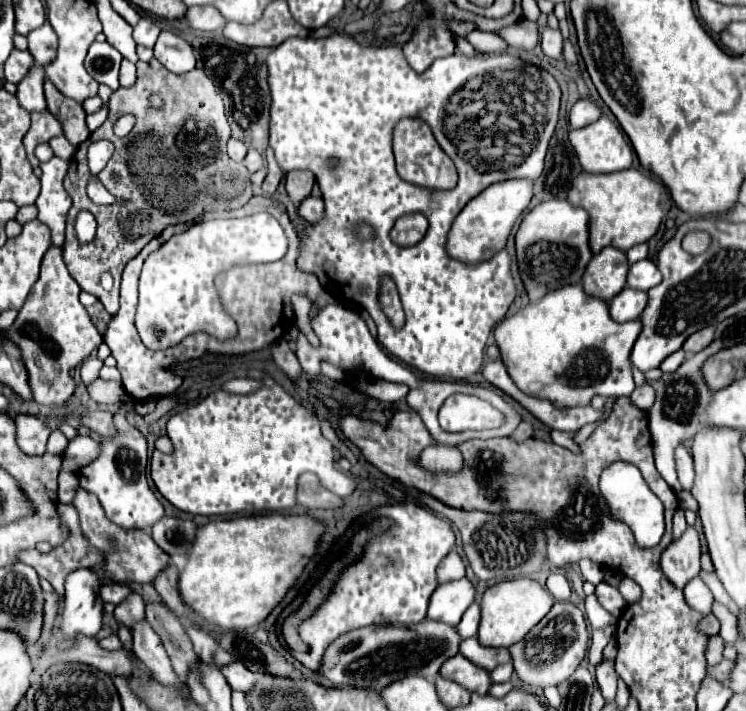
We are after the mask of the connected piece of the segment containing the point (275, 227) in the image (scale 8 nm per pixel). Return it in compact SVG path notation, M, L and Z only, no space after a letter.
M258 212L238 220L196 222L186 232L172 236L160 246L160 250L146 258L140 274L136 328L144 346L150 350L166 350L180 344L194 332L206 332L224 340L224 326L232 320L218 300L218 292L214 288L216 274L236 264L280 260L284 252L284 230L268 212Z

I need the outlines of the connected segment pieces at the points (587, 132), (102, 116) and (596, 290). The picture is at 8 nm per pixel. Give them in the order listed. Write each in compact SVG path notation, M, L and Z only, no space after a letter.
M608 116L578 130L570 130L568 140L584 172L610 174L626 170L632 164L632 150L620 126Z
M104 104L104 106L102 106L102 110L98 110L96 114L90 114L90 116L86 118L86 126L88 126L88 130L90 130L90 132L94 132L96 128L100 128L100 126L102 126L102 122L106 120L106 112L108 112L108 104Z
M608 246L600 254L592 256L590 264L586 266L586 274L582 276L582 286L592 298L610 302L626 286L628 268L626 254Z

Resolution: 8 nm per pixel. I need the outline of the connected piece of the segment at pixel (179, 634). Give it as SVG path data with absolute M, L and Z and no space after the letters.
M148 602L146 604L146 622L152 626L152 630L160 636L174 670L178 672L178 676L182 678L182 682L186 682L186 672L190 668L190 664L194 664L198 660L190 638L186 636L180 620L170 614L170 610L166 610L166 606L162 606L162 602Z

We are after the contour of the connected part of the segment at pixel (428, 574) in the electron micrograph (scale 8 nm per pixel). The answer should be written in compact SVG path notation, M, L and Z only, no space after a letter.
M405 500L377 507L371 514L380 513L392 518L396 526L376 536L360 562L346 568L334 586L334 594L322 604L322 608L300 624L300 638L310 646L310 652L292 652L306 668L318 670L322 654L330 642L354 628L368 624L400 624L410 626L426 618L428 600L438 586L436 566L454 548L454 532L450 524L415 501Z

